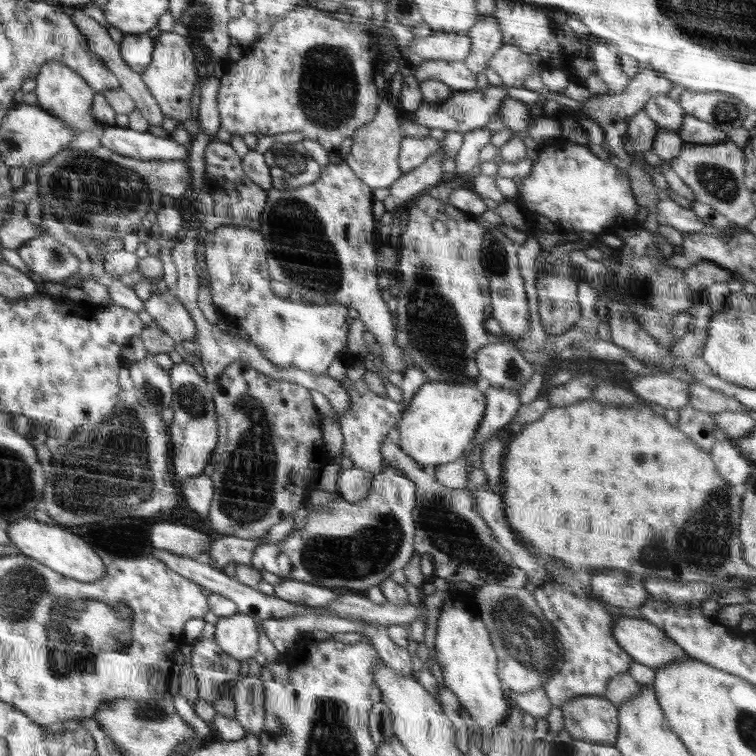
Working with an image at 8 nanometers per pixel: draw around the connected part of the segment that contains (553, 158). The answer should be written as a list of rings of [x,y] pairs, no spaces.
[[[574,143],[574,158],[568,158],[563,147],[551,152],[548,148],[541,147],[538,156],[533,160],[533,165],[528,176],[522,178],[522,185],[519,188],[518,199],[512,202],[521,205],[529,214],[532,220],[534,216],[547,216],[551,222],[562,228],[574,232],[592,232],[600,235],[609,230],[612,222],[624,222],[631,220],[635,226],[636,214],[638,212],[637,200],[632,193],[632,187],[627,174],[615,165],[615,161],[605,162],[590,151],[586,144],[576,146]]]

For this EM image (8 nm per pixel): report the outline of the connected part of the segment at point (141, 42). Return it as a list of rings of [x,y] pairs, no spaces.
[[[145,33],[125,34],[120,46],[123,61],[141,75],[151,63],[153,49],[154,41]]]

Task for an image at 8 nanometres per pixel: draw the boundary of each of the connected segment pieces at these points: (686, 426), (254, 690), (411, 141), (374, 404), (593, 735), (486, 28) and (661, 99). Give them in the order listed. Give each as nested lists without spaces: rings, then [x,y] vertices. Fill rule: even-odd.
[[[690,404],[679,408],[678,411],[678,428],[684,433],[684,436],[694,441],[700,450],[710,452],[716,442],[715,424],[711,413],[695,409]]]
[[[249,659],[249,673],[236,680],[233,686],[235,720],[244,727],[247,734],[258,736],[264,728],[265,686],[261,677],[261,665]]]
[[[404,137],[400,143],[399,167],[403,174],[420,166],[428,156],[434,154],[438,147],[443,146],[443,141],[430,139],[430,137]]]
[[[358,388],[348,391],[350,406],[340,414],[339,425],[344,438],[341,457],[350,457],[354,466],[373,475],[382,473],[384,458],[380,452],[382,441],[388,437],[388,430],[397,424],[401,418],[399,405],[390,399],[366,390],[366,394],[359,394]]]
[[[580,695],[562,706],[564,730],[574,739],[614,744],[618,736],[618,711],[606,697]]]
[[[492,13],[479,16],[474,27],[467,32],[472,47],[464,61],[475,77],[479,72],[484,72],[486,62],[503,46],[502,32],[494,17]]]
[[[668,95],[652,96],[646,102],[643,112],[659,127],[676,132],[678,132],[683,118],[686,116],[679,102],[672,100]]]

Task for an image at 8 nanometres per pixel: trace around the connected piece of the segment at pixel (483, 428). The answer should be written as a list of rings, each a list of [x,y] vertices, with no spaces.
[[[490,387],[484,395],[486,399],[485,415],[476,431],[476,437],[472,441],[472,448],[484,445],[492,436],[496,435],[500,428],[510,423],[521,405],[519,392],[507,388]]]

